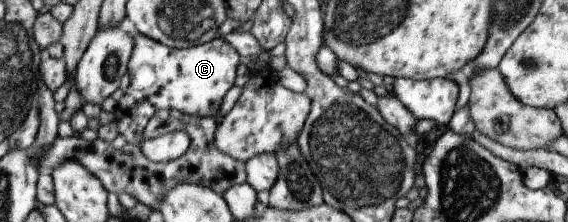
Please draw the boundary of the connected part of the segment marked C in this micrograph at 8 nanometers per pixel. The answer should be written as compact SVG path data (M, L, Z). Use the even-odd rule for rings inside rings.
M130 30L134 38L126 71L129 84L114 111L117 131L127 144L135 145L145 124L159 110L176 109L188 116L215 117L221 98L233 86L242 59L222 36L188 48L169 49L154 39Z

